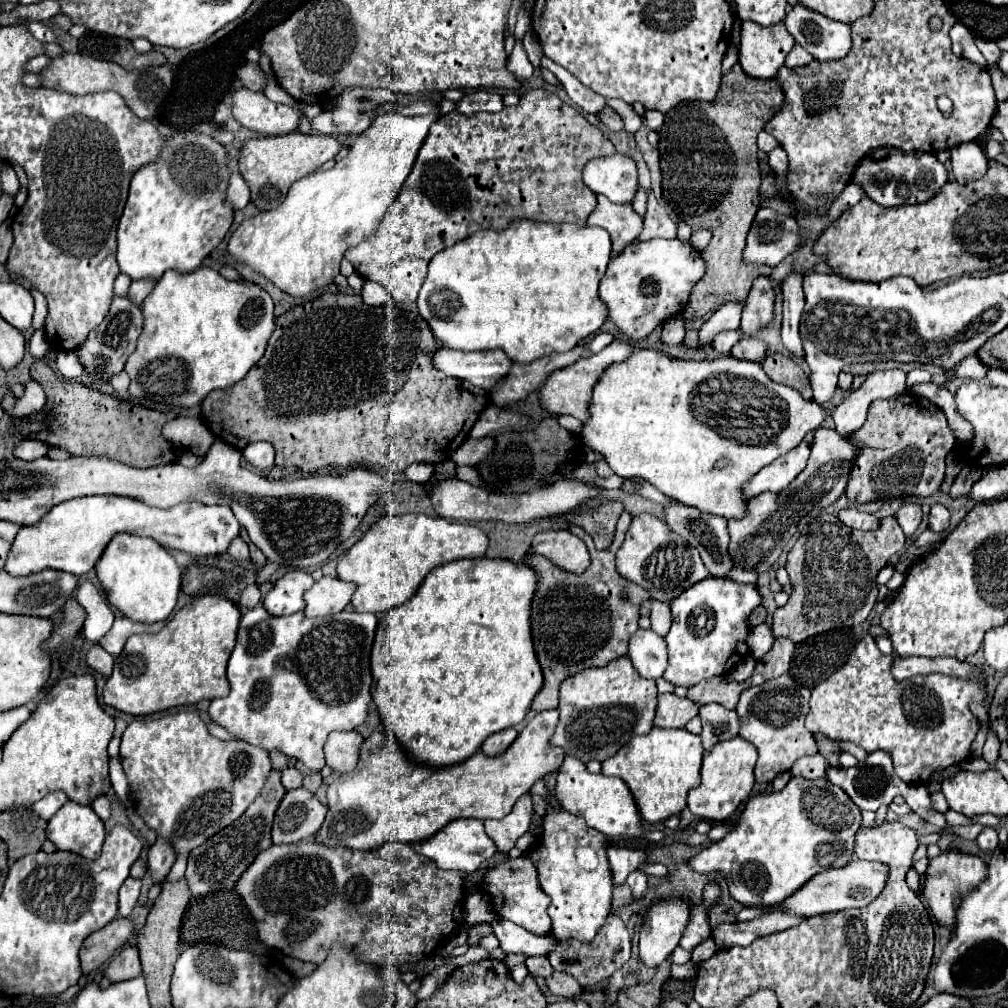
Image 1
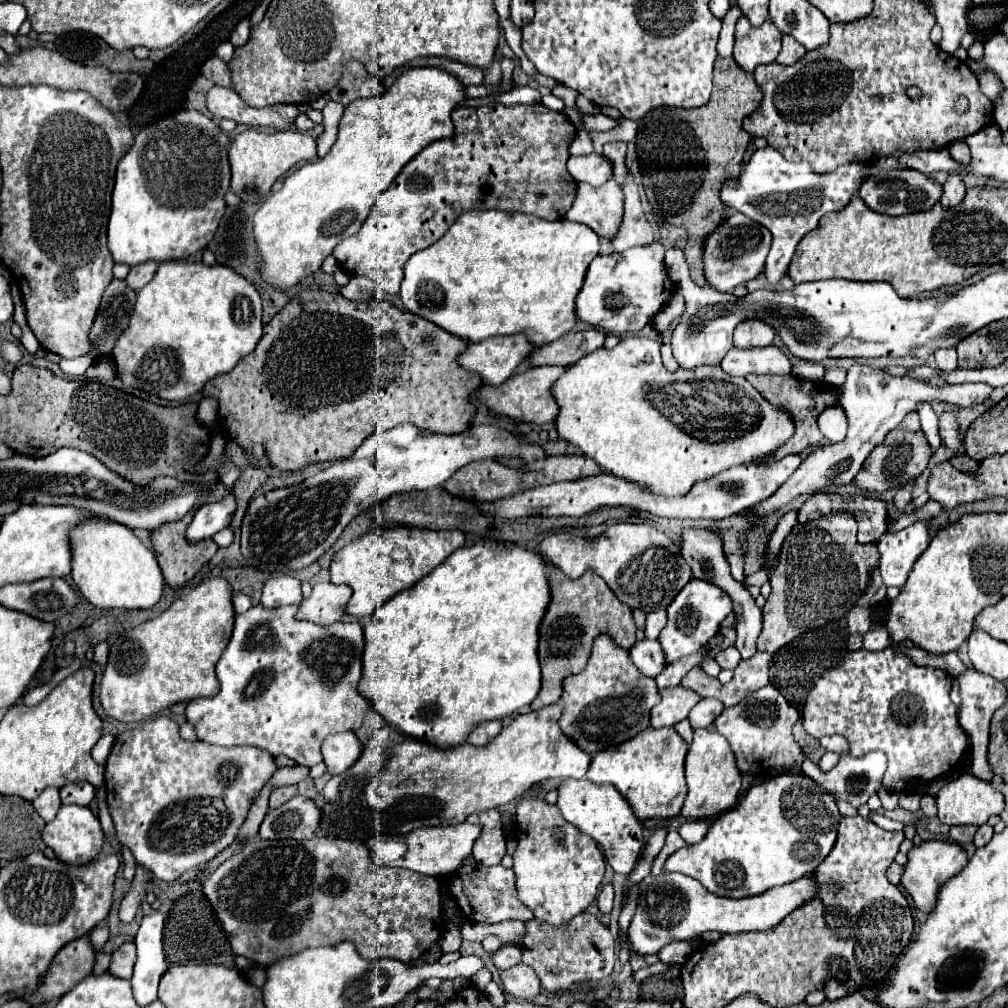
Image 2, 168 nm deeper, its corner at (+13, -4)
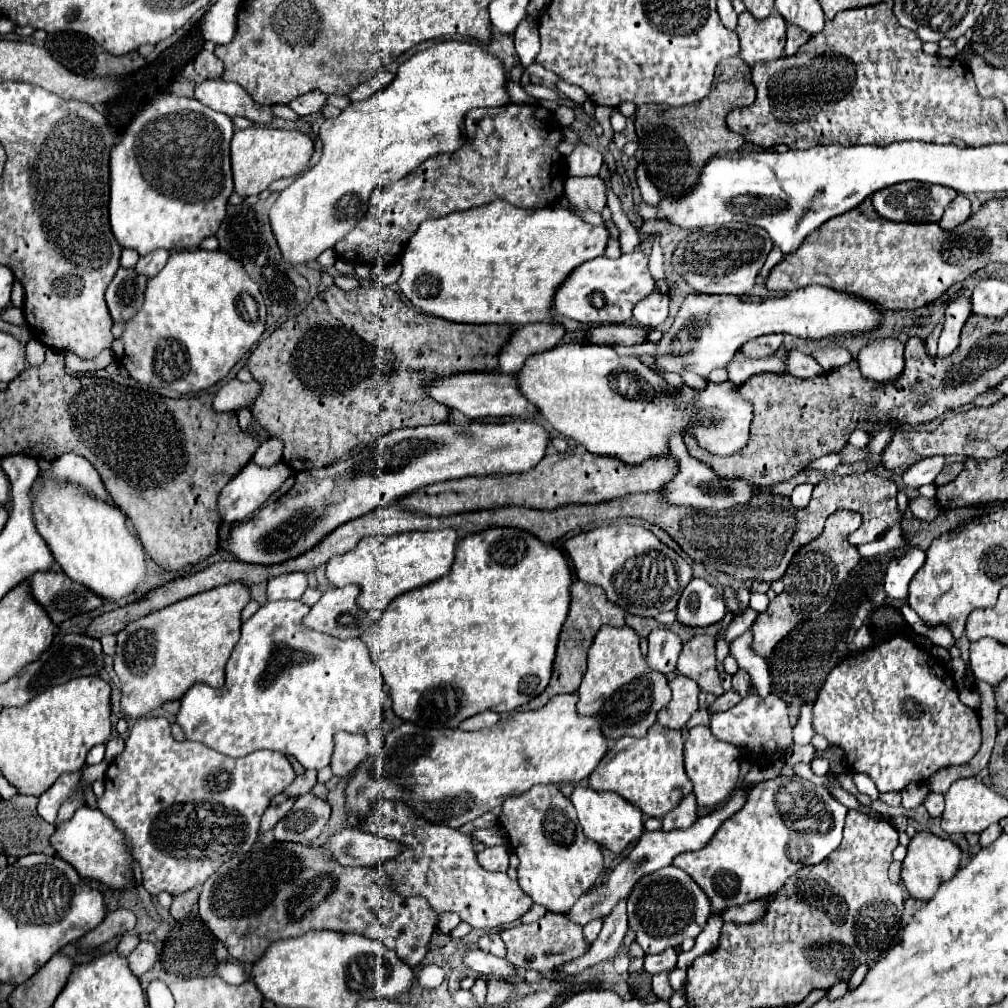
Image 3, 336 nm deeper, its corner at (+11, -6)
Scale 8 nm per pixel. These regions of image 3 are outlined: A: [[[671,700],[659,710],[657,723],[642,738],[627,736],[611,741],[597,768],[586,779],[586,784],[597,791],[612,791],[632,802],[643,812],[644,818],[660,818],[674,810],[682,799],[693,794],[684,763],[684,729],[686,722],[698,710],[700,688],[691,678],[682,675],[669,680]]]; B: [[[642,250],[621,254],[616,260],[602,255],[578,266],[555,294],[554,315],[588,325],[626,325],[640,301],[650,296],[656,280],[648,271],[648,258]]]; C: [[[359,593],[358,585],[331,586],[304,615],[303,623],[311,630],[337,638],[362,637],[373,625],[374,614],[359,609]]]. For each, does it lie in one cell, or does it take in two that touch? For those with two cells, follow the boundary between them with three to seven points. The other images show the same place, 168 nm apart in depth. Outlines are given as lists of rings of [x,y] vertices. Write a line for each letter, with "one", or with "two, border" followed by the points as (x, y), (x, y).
A: two, border (657, 723), (666, 727), (681, 728), (683, 730)
B: one
C: one

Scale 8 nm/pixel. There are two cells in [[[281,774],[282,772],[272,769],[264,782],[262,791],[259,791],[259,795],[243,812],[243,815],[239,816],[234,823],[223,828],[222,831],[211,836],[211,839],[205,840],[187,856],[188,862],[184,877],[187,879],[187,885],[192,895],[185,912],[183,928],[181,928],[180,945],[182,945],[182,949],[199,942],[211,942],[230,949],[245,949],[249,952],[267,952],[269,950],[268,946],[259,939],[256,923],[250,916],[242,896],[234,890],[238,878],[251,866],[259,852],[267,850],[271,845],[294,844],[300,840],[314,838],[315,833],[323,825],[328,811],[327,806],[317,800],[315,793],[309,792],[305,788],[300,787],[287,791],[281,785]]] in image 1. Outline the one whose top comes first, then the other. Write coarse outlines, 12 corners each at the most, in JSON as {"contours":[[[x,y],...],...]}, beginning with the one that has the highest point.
{"contours":[[[272,769],[234,823],[193,849],[180,945],[267,952],[235,886],[272,845]],[[302,787],[275,811],[272,845],[315,837],[328,811]]]}

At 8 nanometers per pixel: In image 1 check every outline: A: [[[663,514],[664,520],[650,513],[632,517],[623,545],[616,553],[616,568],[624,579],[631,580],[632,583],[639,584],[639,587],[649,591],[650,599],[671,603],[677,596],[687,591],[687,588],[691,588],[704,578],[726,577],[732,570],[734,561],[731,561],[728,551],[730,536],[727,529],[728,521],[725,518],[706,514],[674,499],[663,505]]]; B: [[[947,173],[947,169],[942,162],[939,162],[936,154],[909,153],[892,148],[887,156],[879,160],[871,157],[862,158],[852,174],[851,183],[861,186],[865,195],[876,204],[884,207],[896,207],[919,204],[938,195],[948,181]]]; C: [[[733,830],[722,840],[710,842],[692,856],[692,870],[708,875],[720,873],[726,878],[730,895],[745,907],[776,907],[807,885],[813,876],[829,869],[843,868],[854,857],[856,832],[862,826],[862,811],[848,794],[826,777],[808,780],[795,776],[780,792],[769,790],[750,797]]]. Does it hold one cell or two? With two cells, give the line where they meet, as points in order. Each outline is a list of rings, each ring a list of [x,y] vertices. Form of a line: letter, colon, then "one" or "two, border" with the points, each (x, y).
A: two, border (663, 521), (698, 552), (711, 575)
B: one
C: one

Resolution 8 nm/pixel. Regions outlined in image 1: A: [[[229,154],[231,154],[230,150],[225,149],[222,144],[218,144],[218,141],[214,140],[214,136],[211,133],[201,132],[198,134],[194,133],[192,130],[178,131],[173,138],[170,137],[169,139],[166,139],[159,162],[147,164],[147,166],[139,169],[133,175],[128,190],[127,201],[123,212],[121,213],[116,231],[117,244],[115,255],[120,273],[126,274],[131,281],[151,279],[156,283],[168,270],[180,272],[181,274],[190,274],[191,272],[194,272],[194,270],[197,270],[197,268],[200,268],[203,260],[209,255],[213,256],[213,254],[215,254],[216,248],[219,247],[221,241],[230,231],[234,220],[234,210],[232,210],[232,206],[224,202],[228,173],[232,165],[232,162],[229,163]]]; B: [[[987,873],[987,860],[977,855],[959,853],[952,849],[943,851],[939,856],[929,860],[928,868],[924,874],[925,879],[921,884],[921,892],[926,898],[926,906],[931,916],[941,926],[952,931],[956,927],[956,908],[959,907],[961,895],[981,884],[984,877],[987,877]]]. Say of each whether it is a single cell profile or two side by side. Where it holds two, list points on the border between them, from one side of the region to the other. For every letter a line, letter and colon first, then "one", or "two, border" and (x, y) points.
A: one
B: one

